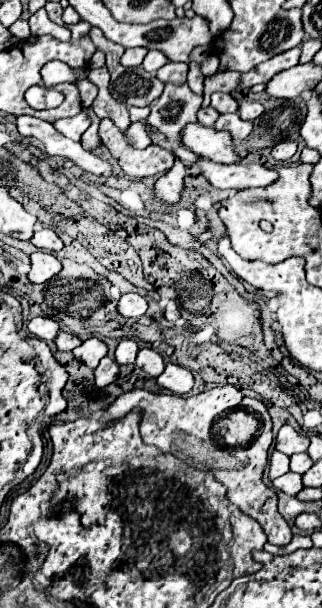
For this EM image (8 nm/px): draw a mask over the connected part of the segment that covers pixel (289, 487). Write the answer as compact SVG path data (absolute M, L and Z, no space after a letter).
M286 472L284 476L276 478L276 480L272 482L272 486L274 486L276 490L286 492L288 496L296 496L296 492L300 492L300 490L304 488L304 486L302 486L302 476L300 476L300 474L294 474L294 472Z

